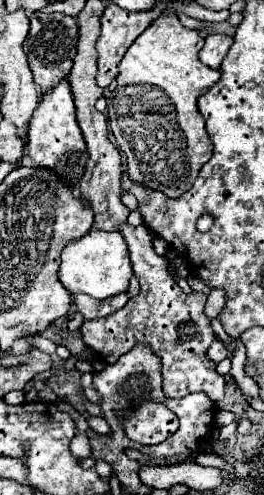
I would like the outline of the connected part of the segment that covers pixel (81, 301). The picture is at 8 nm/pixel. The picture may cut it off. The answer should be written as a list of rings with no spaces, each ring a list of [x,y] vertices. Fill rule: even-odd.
[[[76,293],[74,303],[76,303],[78,311],[84,315],[84,319],[96,319],[96,317],[104,317],[106,313],[114,313],[126,301],[124,299],[102,299],[102,301],[98,301],[86,293]]]

